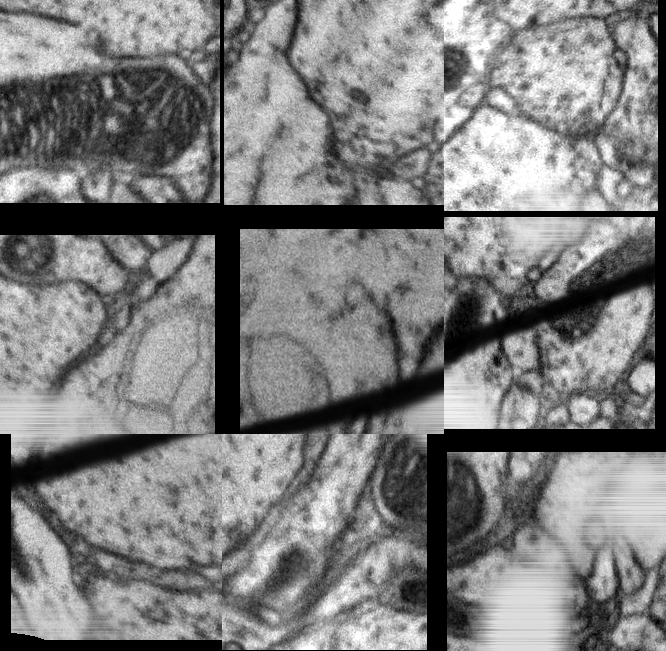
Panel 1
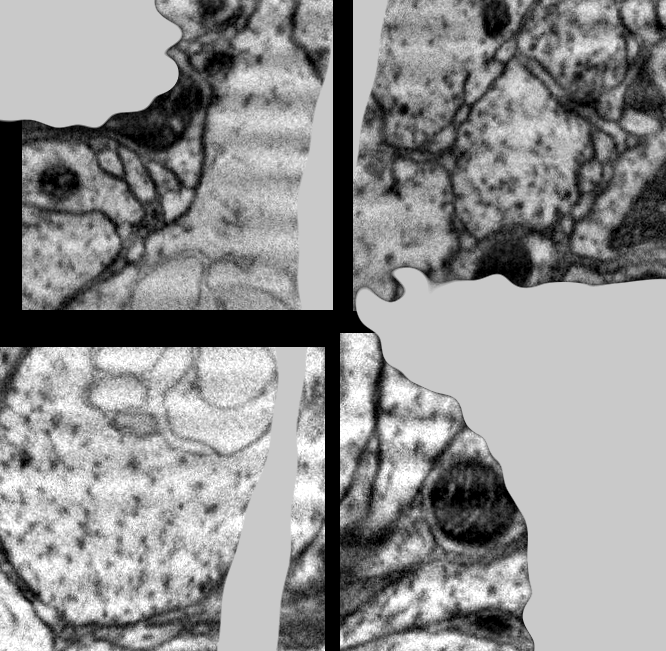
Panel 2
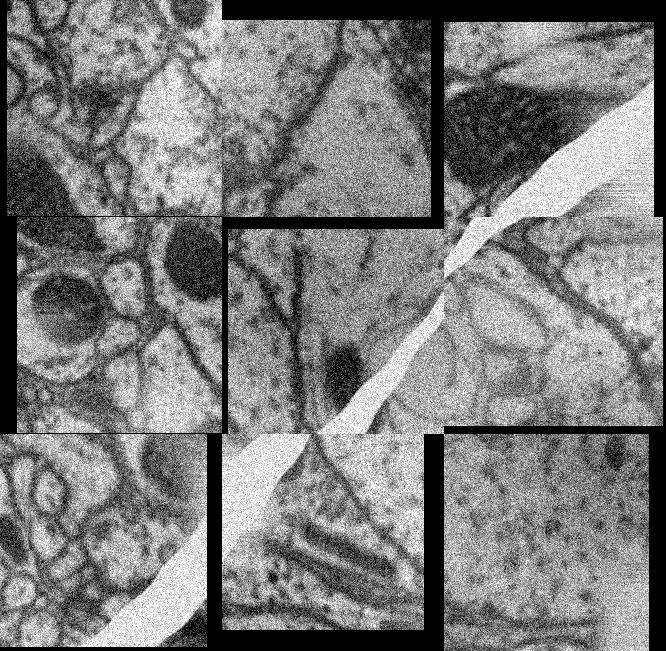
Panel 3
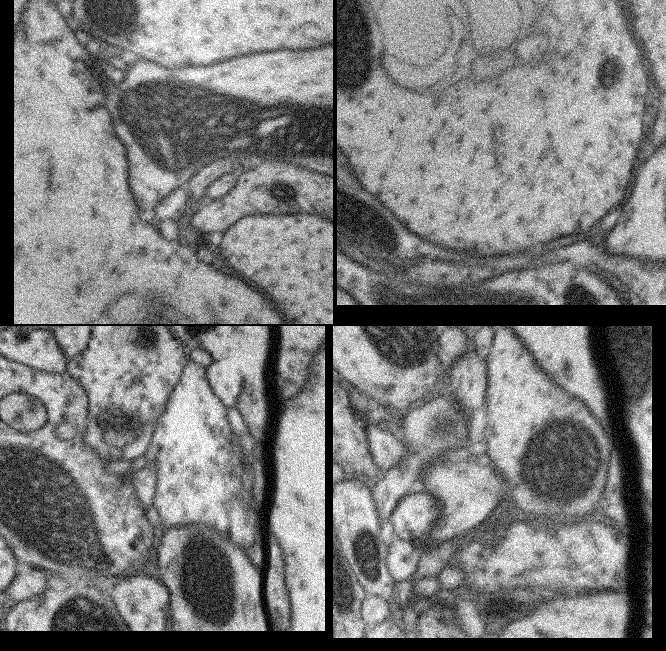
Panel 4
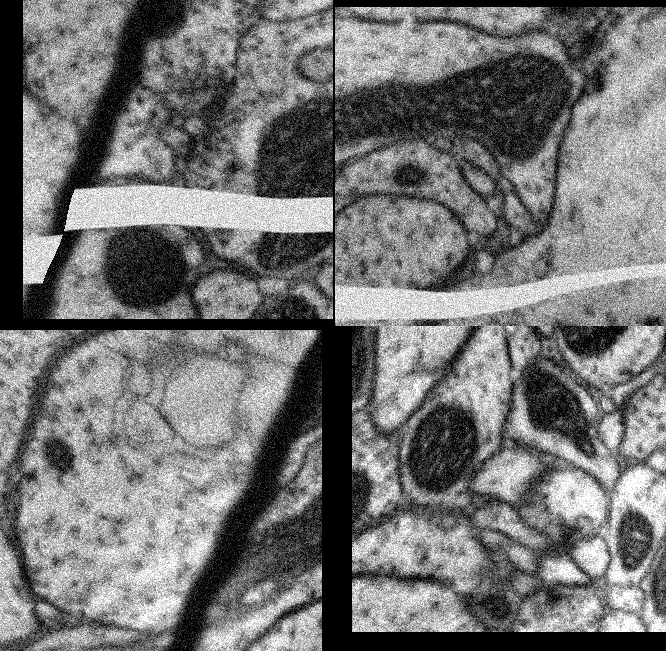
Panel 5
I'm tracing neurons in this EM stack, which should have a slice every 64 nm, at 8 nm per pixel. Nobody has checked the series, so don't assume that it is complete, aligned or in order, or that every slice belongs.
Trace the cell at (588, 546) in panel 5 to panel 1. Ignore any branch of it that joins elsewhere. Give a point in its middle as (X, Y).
(604, 584)

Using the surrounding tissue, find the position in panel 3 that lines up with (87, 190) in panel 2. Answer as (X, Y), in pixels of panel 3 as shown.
(594, 224)

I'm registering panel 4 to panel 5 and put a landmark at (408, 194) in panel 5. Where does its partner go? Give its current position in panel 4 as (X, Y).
(279, 208)

